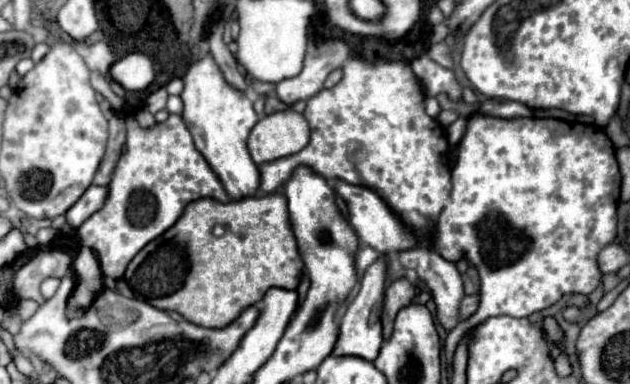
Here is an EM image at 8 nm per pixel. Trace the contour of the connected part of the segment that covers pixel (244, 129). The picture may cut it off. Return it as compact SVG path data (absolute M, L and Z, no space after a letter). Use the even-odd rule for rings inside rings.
M211 56L197 60L189 66L185 78L185 88L181 100L185 104L183 120L195 140L195 148L207 160L211 170L221 180L225 192L231 200L241 200L257 194L259 190L259 166L251 160L247 150L247 138L251 128L257 124L257 114L253 110L253 102L239 90L233 90L219 66Z

